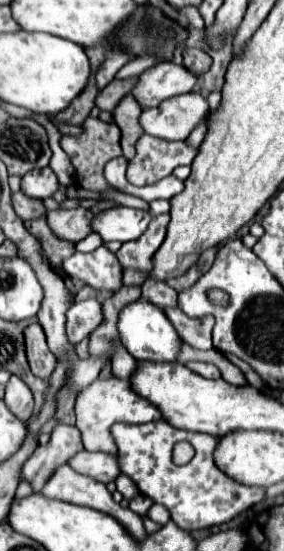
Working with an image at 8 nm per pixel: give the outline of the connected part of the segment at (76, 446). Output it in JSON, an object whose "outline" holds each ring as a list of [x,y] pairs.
{"outline":[[[56,425],[52,437],[46,445],[38,445],[36,451],[24,461],[20,479],[28,481],[30,487],[38,493],[44,481],[52,475],[54,467],[68,461],[82,449],[80,431],[70,425]]]}

